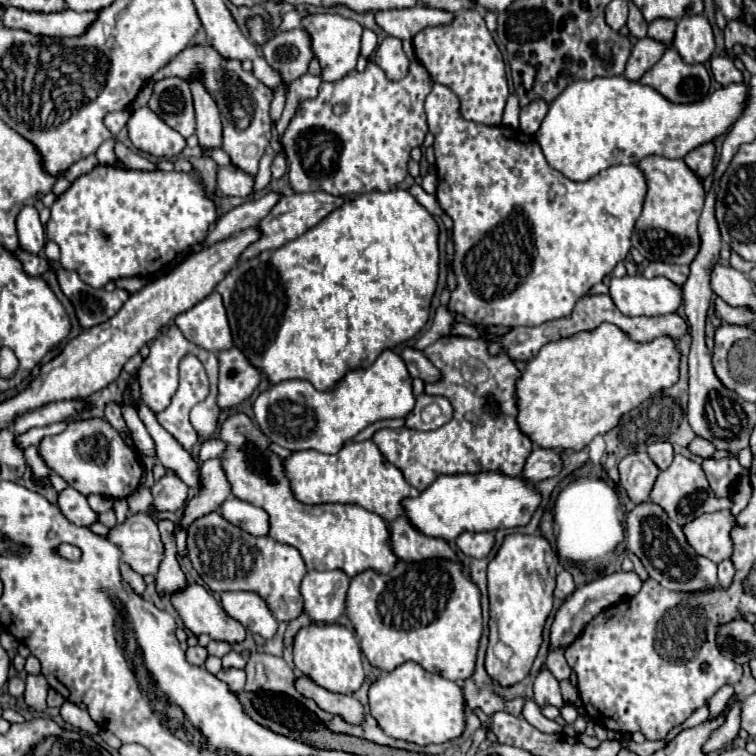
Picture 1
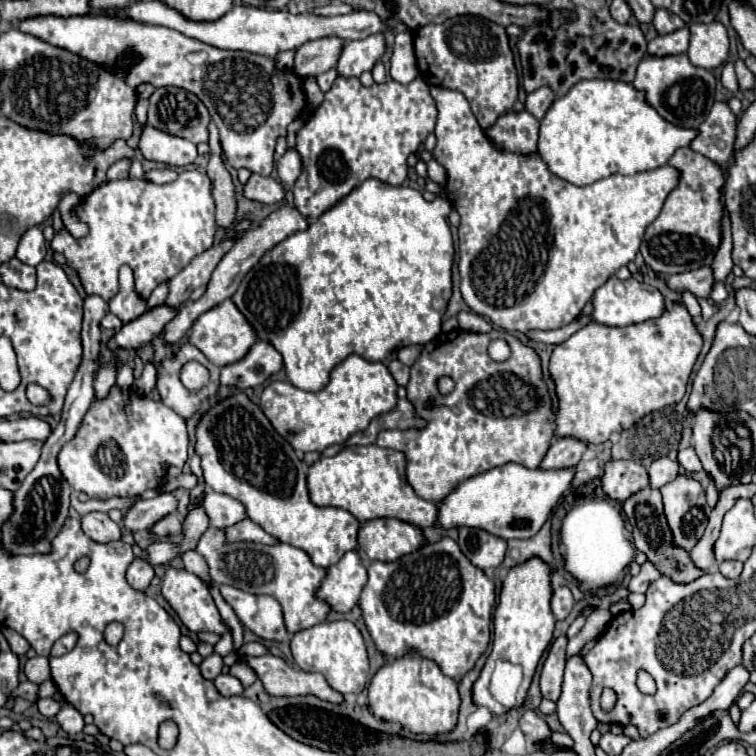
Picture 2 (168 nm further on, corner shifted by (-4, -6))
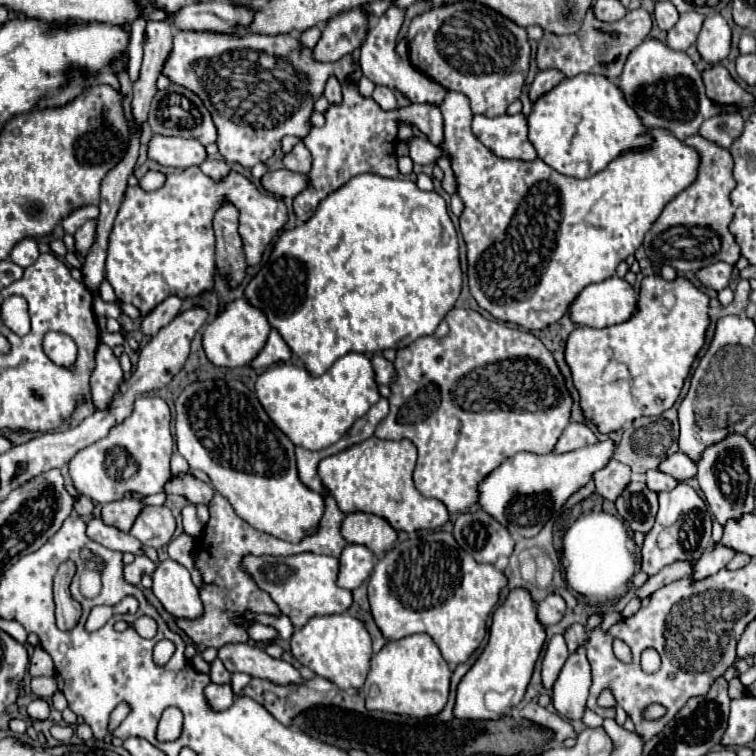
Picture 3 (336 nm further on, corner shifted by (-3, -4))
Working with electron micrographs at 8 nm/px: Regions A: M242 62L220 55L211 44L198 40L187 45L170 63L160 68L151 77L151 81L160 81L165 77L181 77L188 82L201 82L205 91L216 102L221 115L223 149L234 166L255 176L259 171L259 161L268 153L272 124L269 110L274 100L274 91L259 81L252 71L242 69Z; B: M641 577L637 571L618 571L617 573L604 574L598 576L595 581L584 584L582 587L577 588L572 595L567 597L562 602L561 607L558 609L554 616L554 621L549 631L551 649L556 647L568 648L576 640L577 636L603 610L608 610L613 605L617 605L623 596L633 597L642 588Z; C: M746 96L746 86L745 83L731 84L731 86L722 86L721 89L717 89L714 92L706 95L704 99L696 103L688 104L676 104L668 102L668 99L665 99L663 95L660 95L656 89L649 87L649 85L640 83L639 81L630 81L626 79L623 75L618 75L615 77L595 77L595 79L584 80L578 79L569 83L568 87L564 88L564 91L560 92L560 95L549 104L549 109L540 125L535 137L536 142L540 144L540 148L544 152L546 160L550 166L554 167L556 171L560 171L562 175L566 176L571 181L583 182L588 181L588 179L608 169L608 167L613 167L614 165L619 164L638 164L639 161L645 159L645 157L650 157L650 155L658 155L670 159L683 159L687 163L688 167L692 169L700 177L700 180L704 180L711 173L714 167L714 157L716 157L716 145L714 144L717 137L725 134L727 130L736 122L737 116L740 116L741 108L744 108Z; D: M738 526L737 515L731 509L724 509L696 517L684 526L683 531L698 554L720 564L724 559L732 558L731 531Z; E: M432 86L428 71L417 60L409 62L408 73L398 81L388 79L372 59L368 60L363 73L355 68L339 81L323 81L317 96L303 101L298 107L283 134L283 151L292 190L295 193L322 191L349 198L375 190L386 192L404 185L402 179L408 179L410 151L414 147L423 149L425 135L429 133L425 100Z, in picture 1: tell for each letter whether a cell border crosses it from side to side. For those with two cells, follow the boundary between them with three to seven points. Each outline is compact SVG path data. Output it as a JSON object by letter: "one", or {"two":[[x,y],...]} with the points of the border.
{"A":"one","B":"one","C":{"two":[[713,141],[702,142],[698,146],[693,147],[684,157]]},"D":"one","E":"one"}

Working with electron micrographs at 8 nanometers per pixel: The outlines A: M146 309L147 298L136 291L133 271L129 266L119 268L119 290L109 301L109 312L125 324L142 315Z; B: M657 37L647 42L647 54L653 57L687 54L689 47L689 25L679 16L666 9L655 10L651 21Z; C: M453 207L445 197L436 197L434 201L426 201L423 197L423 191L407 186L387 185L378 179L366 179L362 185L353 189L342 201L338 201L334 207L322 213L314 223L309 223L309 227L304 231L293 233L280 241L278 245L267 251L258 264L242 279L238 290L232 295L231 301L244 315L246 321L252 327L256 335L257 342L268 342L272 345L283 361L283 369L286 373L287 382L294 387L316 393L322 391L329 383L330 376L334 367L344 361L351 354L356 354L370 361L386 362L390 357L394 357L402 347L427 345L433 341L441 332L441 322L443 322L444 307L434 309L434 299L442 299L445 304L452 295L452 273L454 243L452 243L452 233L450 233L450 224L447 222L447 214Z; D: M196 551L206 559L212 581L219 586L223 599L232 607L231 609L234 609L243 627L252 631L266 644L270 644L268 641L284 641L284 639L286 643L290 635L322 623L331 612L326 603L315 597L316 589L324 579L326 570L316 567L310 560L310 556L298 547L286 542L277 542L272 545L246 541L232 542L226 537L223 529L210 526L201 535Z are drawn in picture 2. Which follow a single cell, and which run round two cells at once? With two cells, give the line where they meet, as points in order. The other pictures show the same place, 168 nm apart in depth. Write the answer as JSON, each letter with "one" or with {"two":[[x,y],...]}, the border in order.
{"A":"one","B":{"two":[[685,25],[672,32],[658,35]]},"C":"one","D":{"two":[[219,586],[229,584],[246,592],[270,595],[281,607],[282,620],[289,635]]}}

